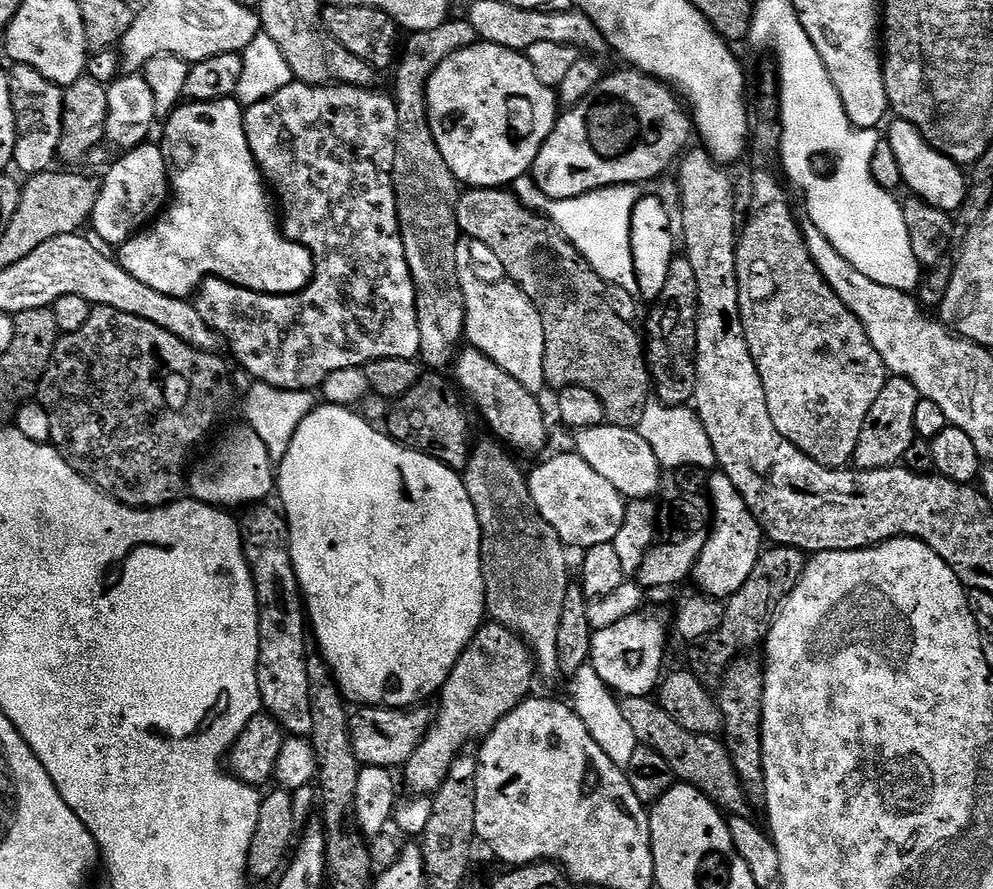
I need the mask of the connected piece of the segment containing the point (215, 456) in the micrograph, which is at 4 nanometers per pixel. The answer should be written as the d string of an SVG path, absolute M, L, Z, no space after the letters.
M239 422L212 449L205 460L191 465L186 476L186 488L191 499L211 504L221 510L236 510L239 504L256 506L276 488L274 461L266 454L266 446L247 422Z

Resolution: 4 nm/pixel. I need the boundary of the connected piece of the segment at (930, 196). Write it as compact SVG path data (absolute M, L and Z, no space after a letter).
M896 118L887 125L886 139L890 150L894 150L894 158L898 158L898 167L902 170L903 187L909 188L913 197L925 200L930 206L949 214L959 213L964 195L968 192L966 172L961 165L946 158L910 122Z

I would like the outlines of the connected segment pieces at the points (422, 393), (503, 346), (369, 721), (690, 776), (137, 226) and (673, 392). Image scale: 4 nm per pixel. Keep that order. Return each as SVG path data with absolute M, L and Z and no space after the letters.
M424 374L406 394L402 394L389 407L386 431L393 440L416 452L425 452L446 466L462 470L468 461L468 412L458 393L440 374Z
M462 244L457 247L455 265L464 299L465 339L471 347L486 354L512 378L518 379L526 390L539 395L546 386L545 331L535 306L509 280L496 284L478 280L470 265L469 245Z
M428 706L410 708L357 707L356 712L353 711L348 718L348 729L351 732L352 749L357 765L365 768L396 770L407 764L434 719L433 709L424 707Z
M648 696L623 697L620 709L626 722L630 722L630 727L634 730L637 745L654 748L666 756L677 781L694 786L725 813L732 816L749 815L748 796L734 770L734 762L730 762L730 754L724 748L723 739L678 726L678 722L674 722L674 718L670 718L670 714L666 714L666 710L657 701Z
M152 143L127 149L117 160L115 157L111 161L112 216L97 215L94 220L97 234L108 244L113 246L124 244L141 231L149 221L161 215L162 209L169 203L170 185L164 151L161 150L159 143Z
M675 258L661 296L651 305L646 332L646 359L654 396L666 405L687 405L696 394L696 307L698 282L690 262Z

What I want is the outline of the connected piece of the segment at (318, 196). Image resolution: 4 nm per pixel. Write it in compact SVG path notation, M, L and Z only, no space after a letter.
M293 82L272 97L246 108L244 129L250 142L250 150L256 159L256 167L260 175L270 185L275 199L278 201L278 212L282 217L282 231L289 240L306 246L312 255L314 278L301 292L291 292L289 296L267 296L265 292L252 292L249 288L240 288L229 284L227 280L209 278L200 285L194 296L198 314L202 314L202 322L210 330L214 330L221 341L232 351L232 356L249 372L253 381L269 384L289 392L298 390L306 392L316 390L323 385L324 379L334 370L347 368L363 368L364 365L382 358L406 358L416 360L420 354L420 335L418 334L418 310L416 309L416 287L410 274L410 266L406 262L406 250L400 237L400 223L396 209L396 195L392 171L394 170L394 150L398 138L398 110L395 99L384 92L376 92L367 88L355 88L349 84L301 84Z

